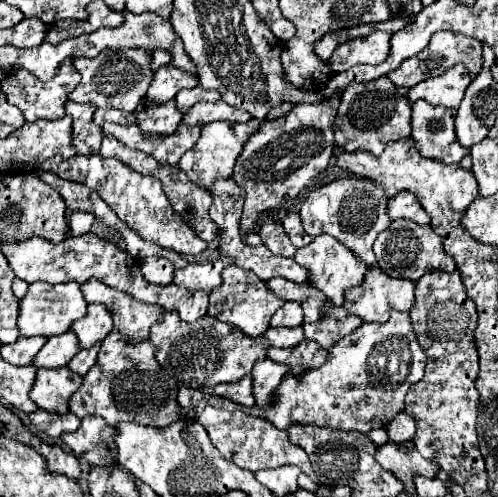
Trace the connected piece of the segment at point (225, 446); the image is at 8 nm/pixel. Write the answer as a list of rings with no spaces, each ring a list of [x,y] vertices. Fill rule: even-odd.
[[[206,407],[198,421],[204,425],[204,429],[208,431],[214,447],[232,463],[250,469],[250,471],[258,471],[258,469],[272,469],[272,467],[282,467],[282,465],[298,465],[306,475],[310,475],[314,481],[318,481],[312,463],[306,455],[304,449],[292,445],[288,441],[288,431],[274,427],[272,423],[268,423],[266,419],[254,417],[254,415],[244,415],[244,413],[236,413],[236,411],[224,411],[224,409],[214,409],[214,407]]]

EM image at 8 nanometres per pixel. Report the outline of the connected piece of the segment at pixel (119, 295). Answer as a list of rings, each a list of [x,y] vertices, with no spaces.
[[[90,279],[88,283],[84,283],[82,293],[88,303],[108,305],[108,309],[112,311],[112,317],[114,317],[114,327],[120,333],[124,333],[124,337],[134,339],[134,341],[146,339],[150,325],[156,323],[156,319],[160,317],[162,307],[136,301],[128,293],[116,291],[108,285],[100,283],[98,279]]]

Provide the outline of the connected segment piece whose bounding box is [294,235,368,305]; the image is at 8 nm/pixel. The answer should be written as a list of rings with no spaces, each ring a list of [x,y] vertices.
[[[320,235],[314,239],[312,245],[308,247],[302,247],[298,253],[296,253],[296,263],[300,263],[302,267],[308,267],[312,271],[312,287],[320,289],[324,295],[328,295],[328,299],[336,305],[342,305],[344,301],[344,291],[348,287],[354,287],[354,285],[360,285],[368,267],[362,259],[358,259],[344,243],[340,243],[338,239],[334,237],[328,237],[328,235]]]

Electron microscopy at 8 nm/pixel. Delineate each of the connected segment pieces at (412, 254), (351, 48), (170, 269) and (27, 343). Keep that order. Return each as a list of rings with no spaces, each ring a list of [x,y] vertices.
[[[396,219],[390,223],[386,231],[382,231],[374,243],[374,253],[382,271],[390,277],[412,279],[418,281],[426,271],[440,269],[440,271],[454,271],[456,261],[444,251],[440,235],[432,231],[430,225],[418,225],[408,219]]]
[[[374,29],[372,33],[368,33],[364,37],[348,39],[346,43],[342,43],[334,49],[334,53],[326,65],[334,73],[342,73],[360,63],[368,63],[368,65],[384,63],[384,59],[388,57],[388,51],[390,51],[390,37],[392,37],[392,33]]]
[[[148,257],[142,261],[142,275],[150,283],[156,285],[168,285],[174,279],[174,265],[168,259],[160,257]]]
[[[18,337],[16,343],[2,347],[2,357],[12,365],[30,365],[44,343],[46,337]]]

